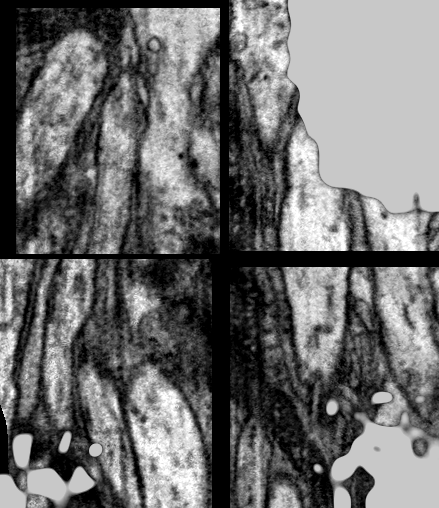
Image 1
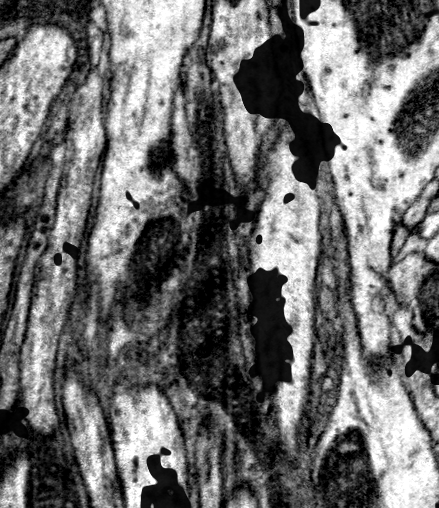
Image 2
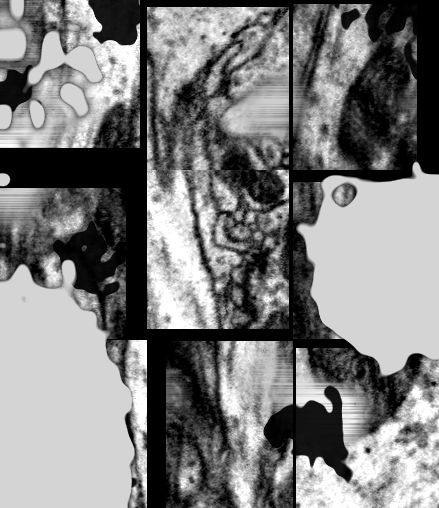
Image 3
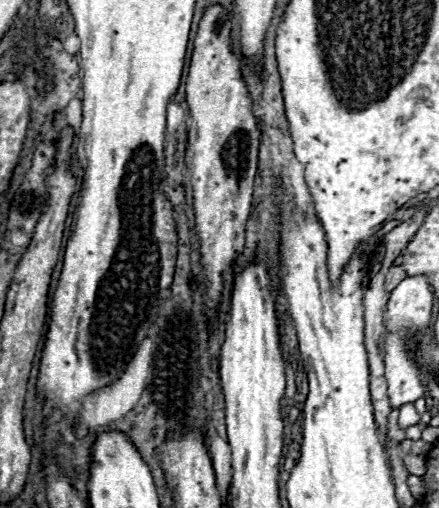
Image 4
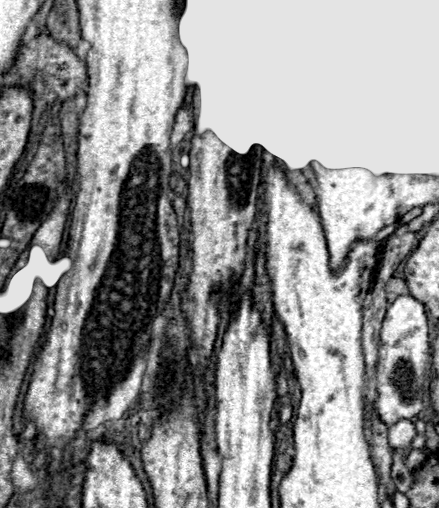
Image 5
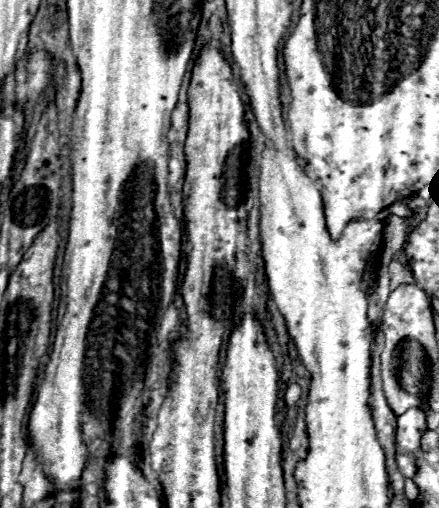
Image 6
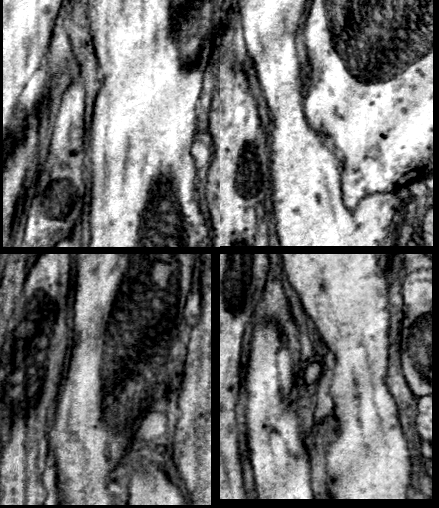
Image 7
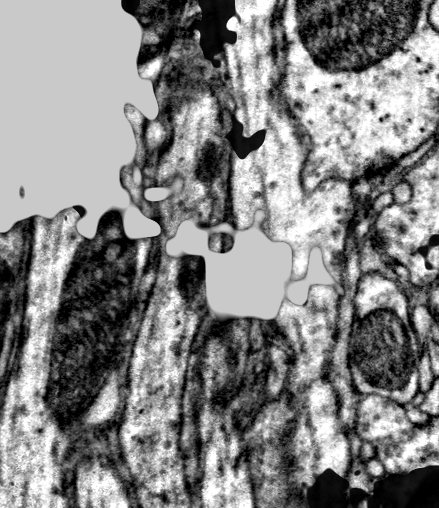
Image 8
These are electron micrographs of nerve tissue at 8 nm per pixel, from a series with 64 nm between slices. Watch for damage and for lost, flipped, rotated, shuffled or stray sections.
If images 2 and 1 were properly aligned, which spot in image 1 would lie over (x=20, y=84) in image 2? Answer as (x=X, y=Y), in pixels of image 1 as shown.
(x=49, y=102)

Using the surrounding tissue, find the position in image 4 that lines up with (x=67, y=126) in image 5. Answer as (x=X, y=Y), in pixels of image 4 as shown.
(x=62, y=127)

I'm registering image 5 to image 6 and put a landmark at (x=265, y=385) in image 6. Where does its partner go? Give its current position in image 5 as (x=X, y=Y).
(x=258, y=393)

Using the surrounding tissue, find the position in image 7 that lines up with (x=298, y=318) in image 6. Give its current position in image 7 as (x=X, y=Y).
(x=317, y=300)

